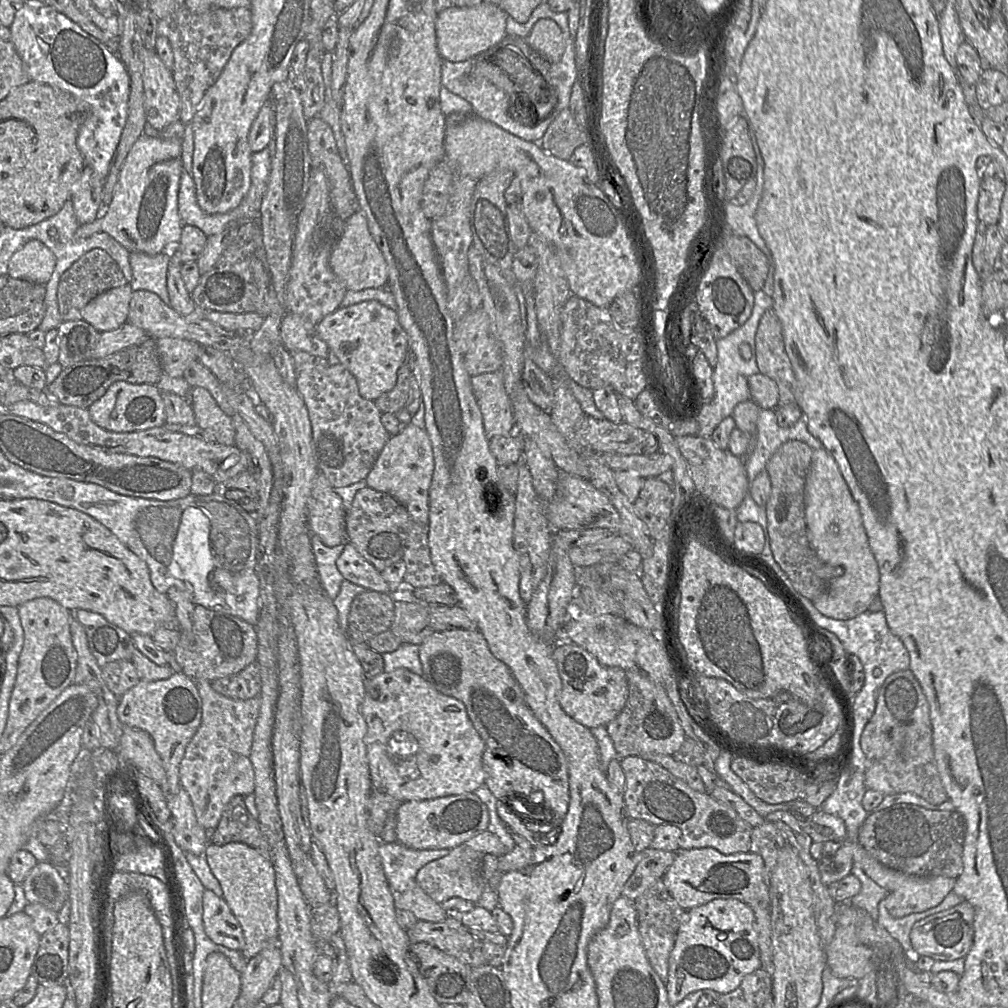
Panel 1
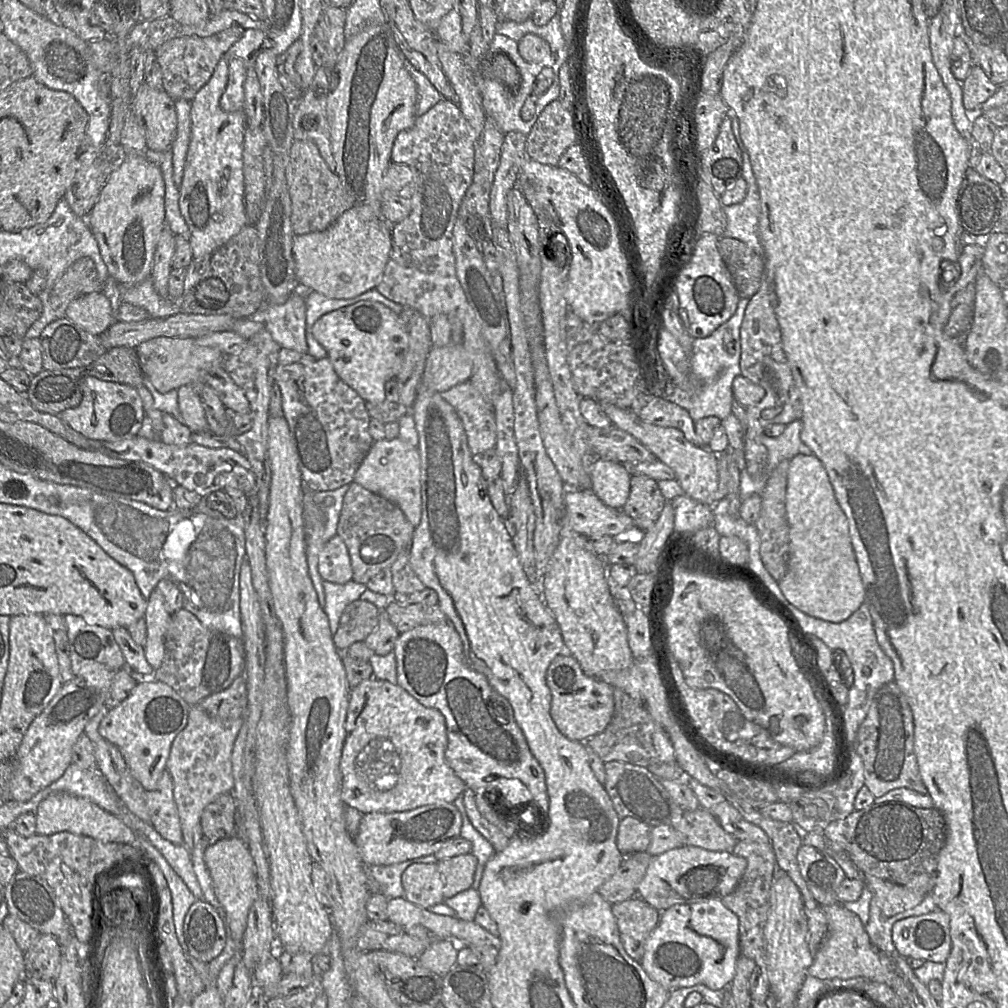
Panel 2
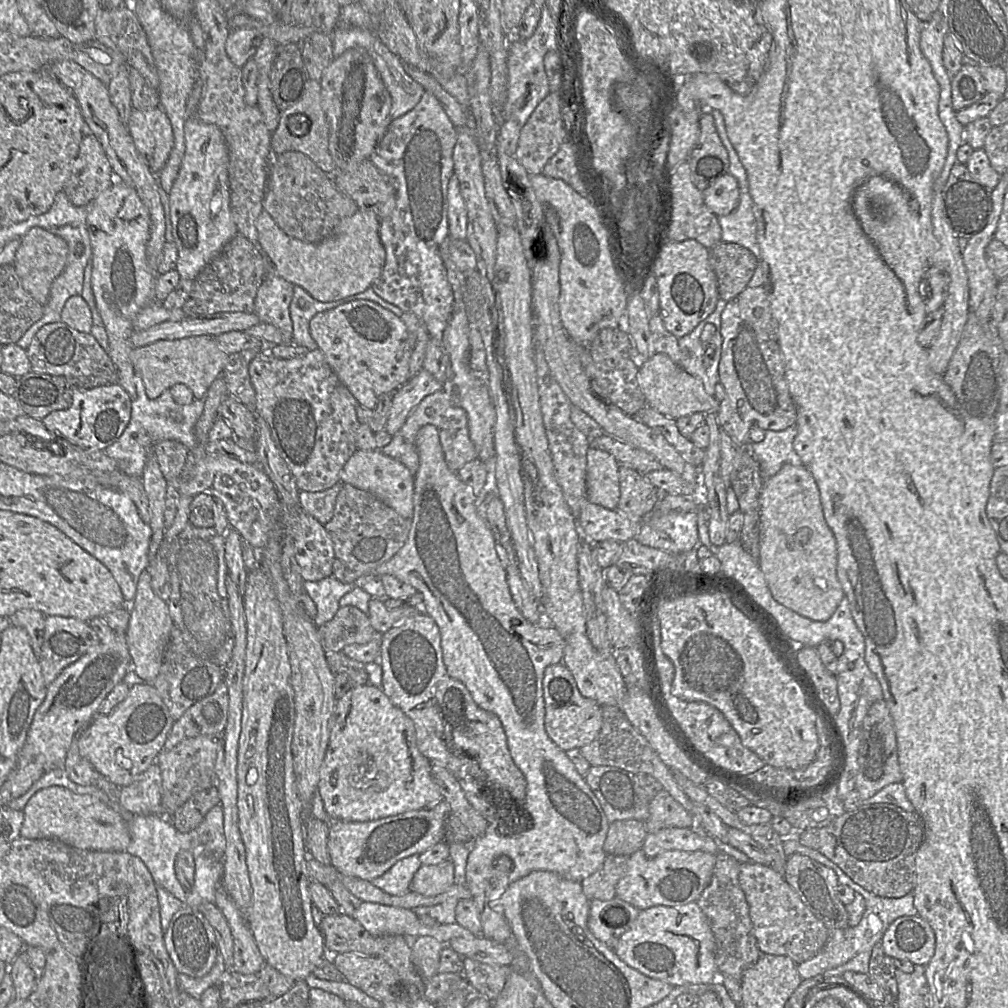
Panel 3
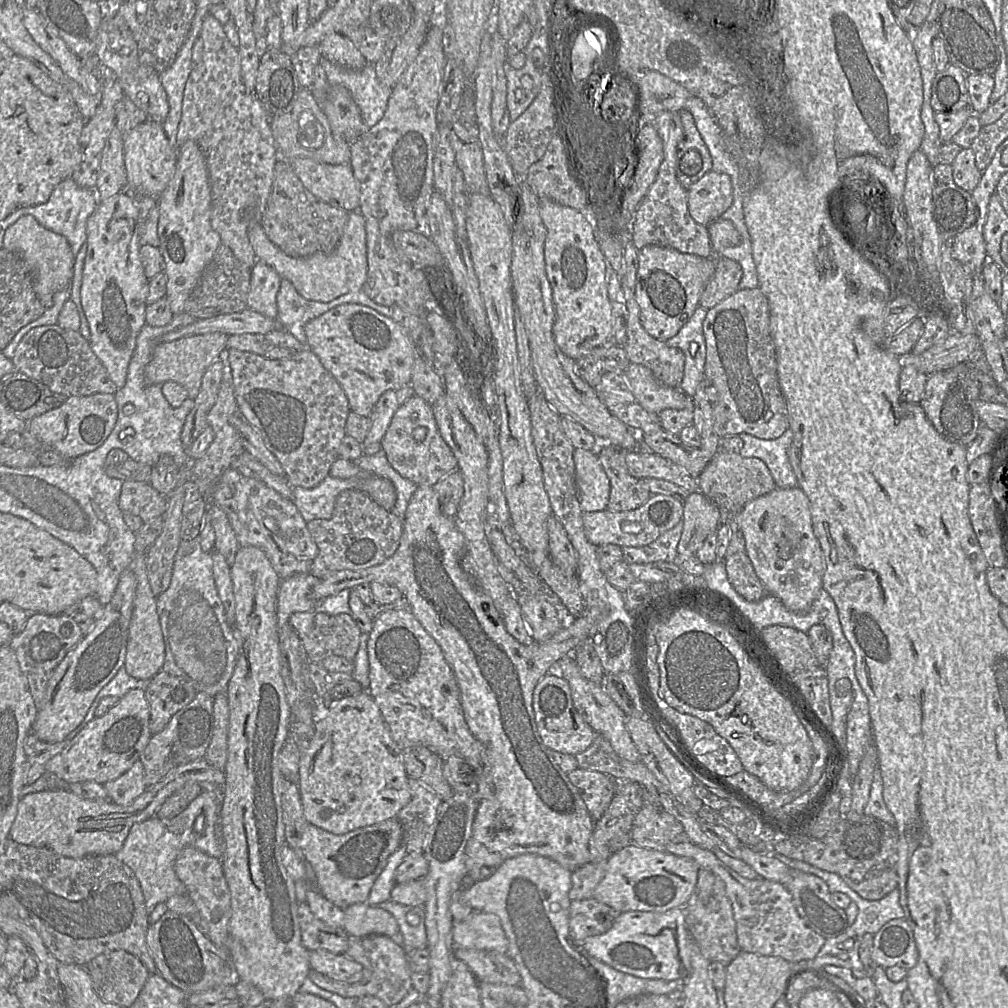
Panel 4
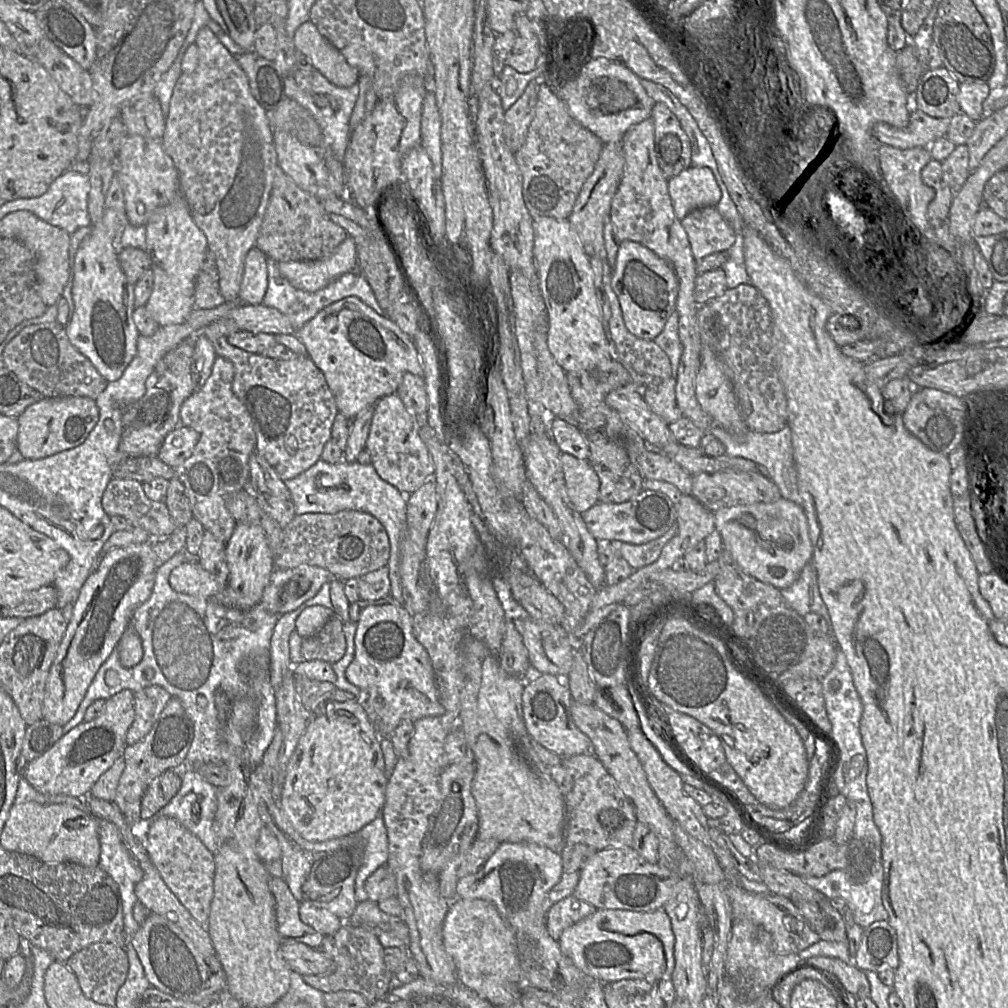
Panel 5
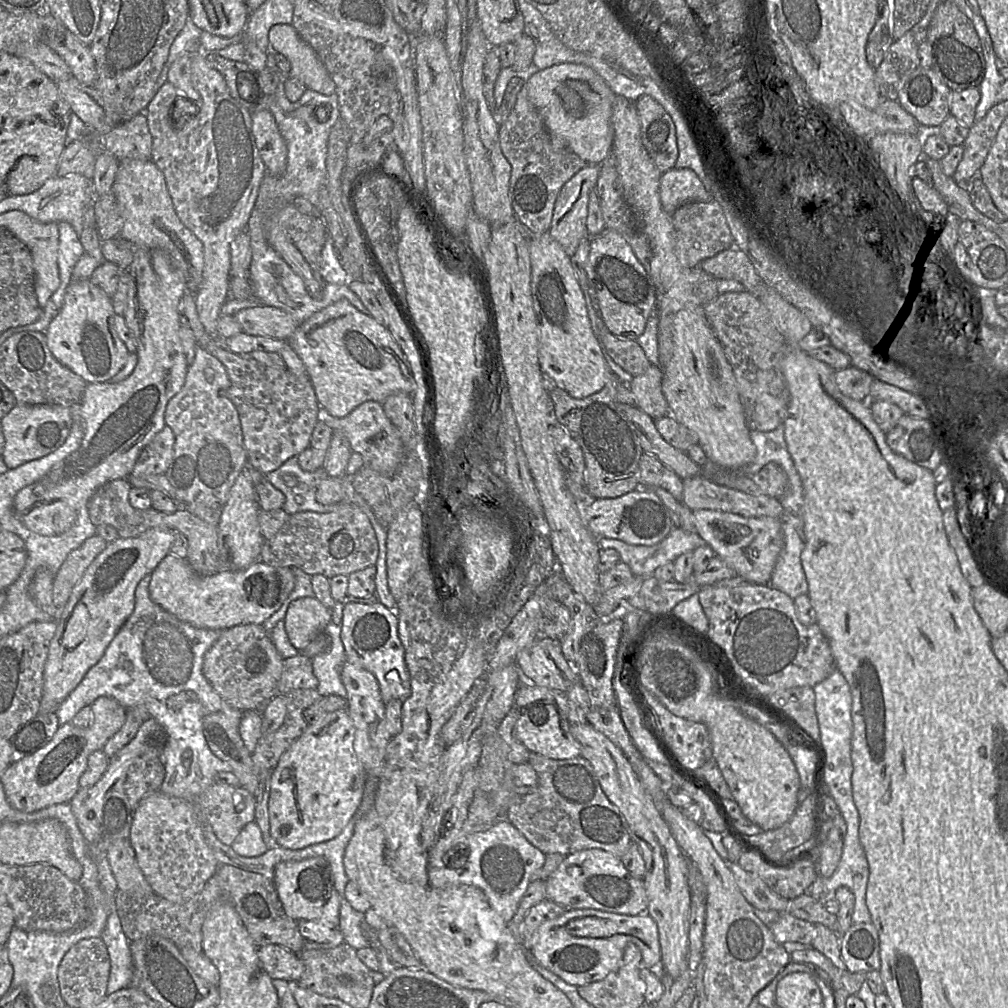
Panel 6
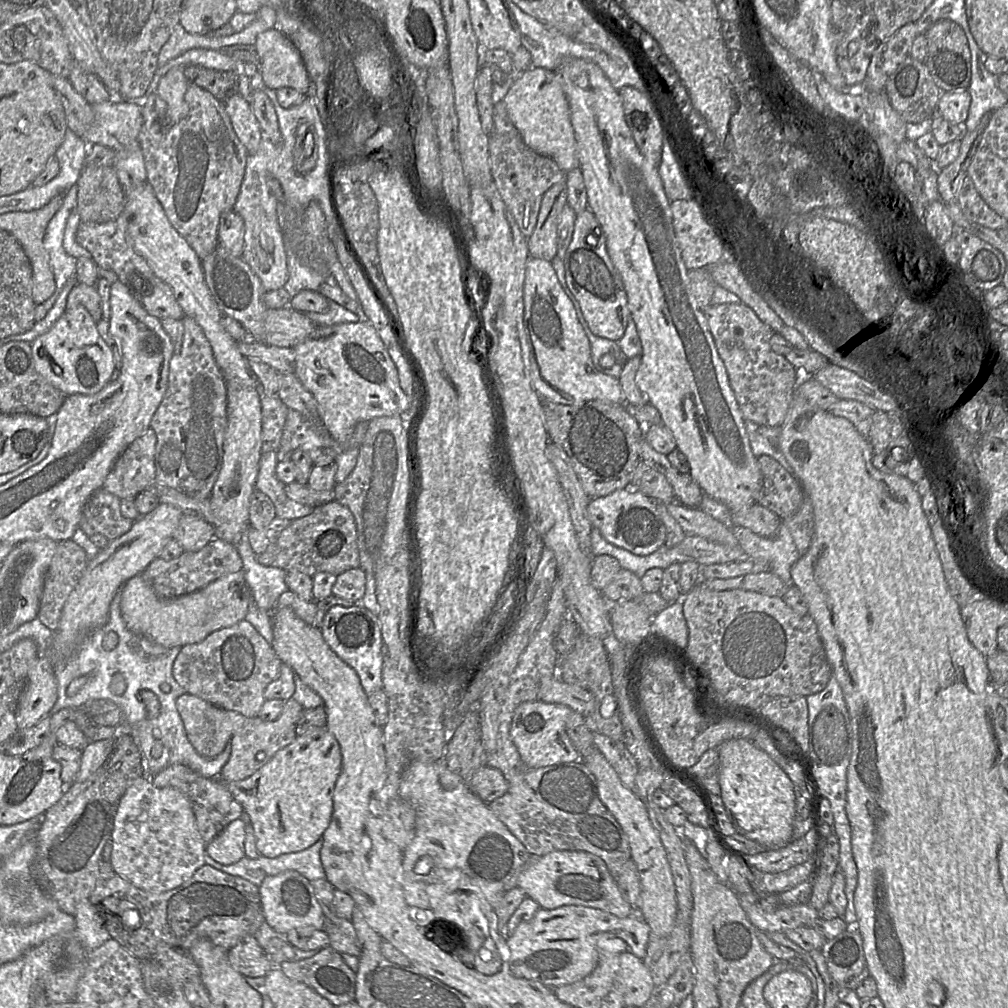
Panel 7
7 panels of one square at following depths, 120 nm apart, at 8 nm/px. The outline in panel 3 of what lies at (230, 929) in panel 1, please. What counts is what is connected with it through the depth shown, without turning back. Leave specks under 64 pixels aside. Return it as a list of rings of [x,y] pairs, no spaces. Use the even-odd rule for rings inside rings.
[[[188,905],[181,907],[170,920],[163,937],[178,974],[200,978],[211,970],[216,960],[217,941],[213,927],[201,912]]]

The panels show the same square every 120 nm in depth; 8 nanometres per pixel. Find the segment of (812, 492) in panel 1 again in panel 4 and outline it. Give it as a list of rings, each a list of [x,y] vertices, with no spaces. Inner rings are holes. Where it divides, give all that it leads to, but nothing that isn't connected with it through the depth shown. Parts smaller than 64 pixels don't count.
[[[800,487],[776,488],[747,503],[734,515],[734,522],[743,534],[747,555],[768,594],[778,598],[795,613],[809,611],[823,588],[825,558],[813,530],[810,501],[804,491]]]

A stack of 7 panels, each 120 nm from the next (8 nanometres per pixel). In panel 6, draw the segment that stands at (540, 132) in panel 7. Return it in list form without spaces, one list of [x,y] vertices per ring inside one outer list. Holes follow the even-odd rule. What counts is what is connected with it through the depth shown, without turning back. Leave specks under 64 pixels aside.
[[[575,63],[554,65],[533,74],[524,86],[529,101],[537,109],[545,128],[553,138],[563,142],[587,164],[601,164],[611,154],[613,145],[611,116],[616,94],[592,68]]]

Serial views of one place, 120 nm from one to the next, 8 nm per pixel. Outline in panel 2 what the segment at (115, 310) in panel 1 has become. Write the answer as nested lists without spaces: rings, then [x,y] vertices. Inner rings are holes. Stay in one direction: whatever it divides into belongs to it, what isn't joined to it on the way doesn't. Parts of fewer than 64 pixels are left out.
[[[102,291],[73,300],[66,310],[65,318],[94,335],[102,334],[115,322],[111,302]]]

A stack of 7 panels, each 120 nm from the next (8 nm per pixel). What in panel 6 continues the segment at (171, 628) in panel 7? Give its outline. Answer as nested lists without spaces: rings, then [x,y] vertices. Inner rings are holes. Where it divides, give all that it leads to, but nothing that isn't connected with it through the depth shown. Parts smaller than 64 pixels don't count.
[[[168,554],[151,573],[149,594],[153,602],[181,621],[187,622],[196,628],[226,630],[250,623],[263,624],[265,620],[281,608],[294,586],[295,575],[290,567],[274,567],[257,561],[242,570],[201,575],[192,568],[187,558]]]

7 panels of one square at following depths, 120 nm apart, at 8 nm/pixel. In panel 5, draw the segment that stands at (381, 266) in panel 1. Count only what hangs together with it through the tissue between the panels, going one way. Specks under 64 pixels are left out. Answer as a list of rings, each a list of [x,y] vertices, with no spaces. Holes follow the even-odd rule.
[[[348,236],[327,257],[317,260],[277,261],[280,274],[303,291],[316,292],[358,266],[355,239]]]

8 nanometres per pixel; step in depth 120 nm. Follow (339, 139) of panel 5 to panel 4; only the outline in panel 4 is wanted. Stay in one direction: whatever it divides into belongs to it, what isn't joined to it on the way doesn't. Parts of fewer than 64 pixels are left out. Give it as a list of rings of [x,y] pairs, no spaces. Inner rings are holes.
[[[321,58],[319,65],[324,68],[329,84],[341,85],[350,91],[369,128],[383,118],[392,87],[380,83],[373,64],[352,70]]]

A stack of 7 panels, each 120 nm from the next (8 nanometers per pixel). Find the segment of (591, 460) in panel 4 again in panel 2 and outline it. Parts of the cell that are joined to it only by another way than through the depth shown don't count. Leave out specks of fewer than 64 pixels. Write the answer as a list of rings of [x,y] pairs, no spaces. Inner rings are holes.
[[[594,457],[590,463],[591,491],[608,507],[621,510],[629,492],[632,474],[623,464]]]

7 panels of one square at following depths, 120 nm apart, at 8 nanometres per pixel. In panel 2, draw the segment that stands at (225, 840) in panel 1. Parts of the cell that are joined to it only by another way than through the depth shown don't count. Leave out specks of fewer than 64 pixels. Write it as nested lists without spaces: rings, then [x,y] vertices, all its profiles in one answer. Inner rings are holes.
[[[230,793],[217,796],[205,807],[200,824],[203,836],[210,844],[236,836],[236,809],[236,801]]]

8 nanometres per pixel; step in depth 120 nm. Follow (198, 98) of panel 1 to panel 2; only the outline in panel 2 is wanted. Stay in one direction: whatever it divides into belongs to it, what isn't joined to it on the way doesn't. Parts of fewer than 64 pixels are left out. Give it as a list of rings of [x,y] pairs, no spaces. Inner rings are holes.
[[[235,25],[208,37],[182,36],[168,40],[155,50],[156,60],[162,71],[163,89],[176,99],[191,102],[196,93],[211,78],[220,59],[243,35],[245,29]]]

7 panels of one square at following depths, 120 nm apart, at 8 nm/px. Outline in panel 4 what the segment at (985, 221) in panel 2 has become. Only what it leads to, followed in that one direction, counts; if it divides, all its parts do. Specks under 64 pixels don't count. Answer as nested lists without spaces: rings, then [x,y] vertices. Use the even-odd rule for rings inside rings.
[[[938,163],[932,169],[934,220],[940,237],[944,241],[950,241],[951,247],[953,238],[973,226],[978,218],[978,208],[971,192],[954,182],[952,172],[951,164]]]

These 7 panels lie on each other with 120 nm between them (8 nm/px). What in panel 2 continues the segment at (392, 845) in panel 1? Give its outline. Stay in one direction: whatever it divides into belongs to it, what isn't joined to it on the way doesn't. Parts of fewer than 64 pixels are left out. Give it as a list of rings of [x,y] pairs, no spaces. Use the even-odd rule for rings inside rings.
[[[432,854],[395,864],[376,865],[367,868],[369,869],[369,876],[379,885],[382,894],[388,898],[401,898],[404,897],[403,872],[413,864],[436,862],[438,859]]]

